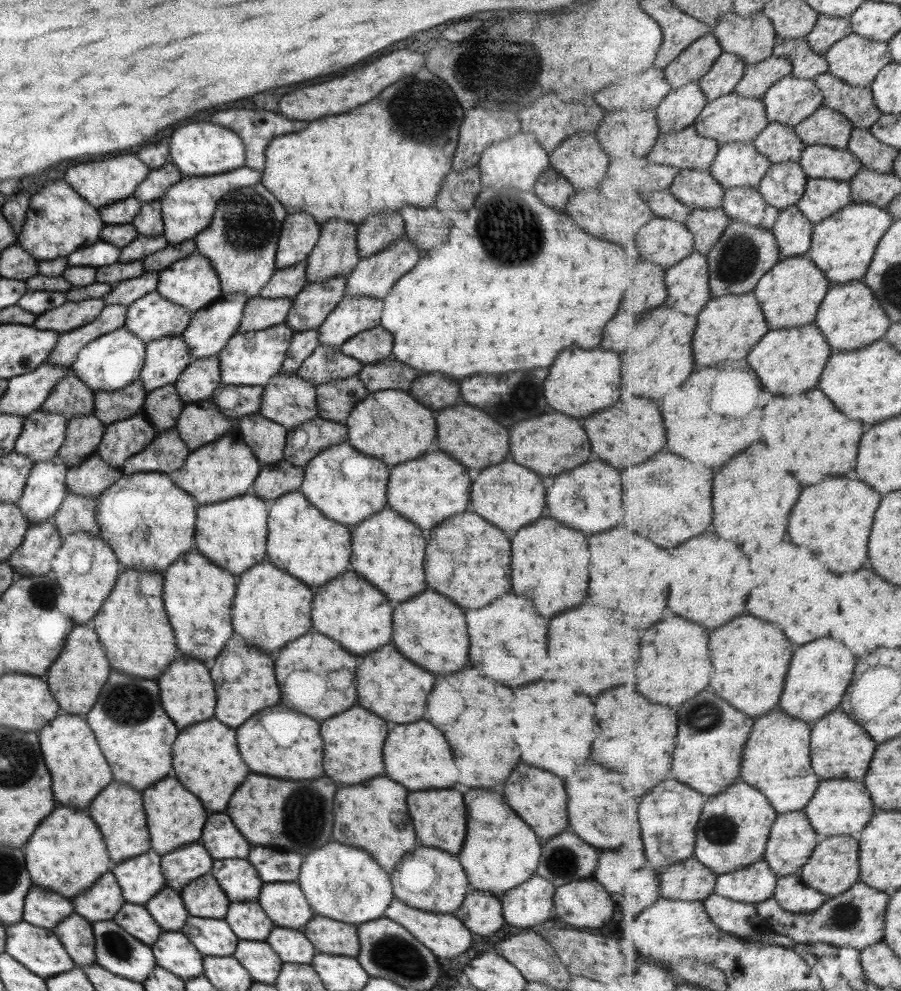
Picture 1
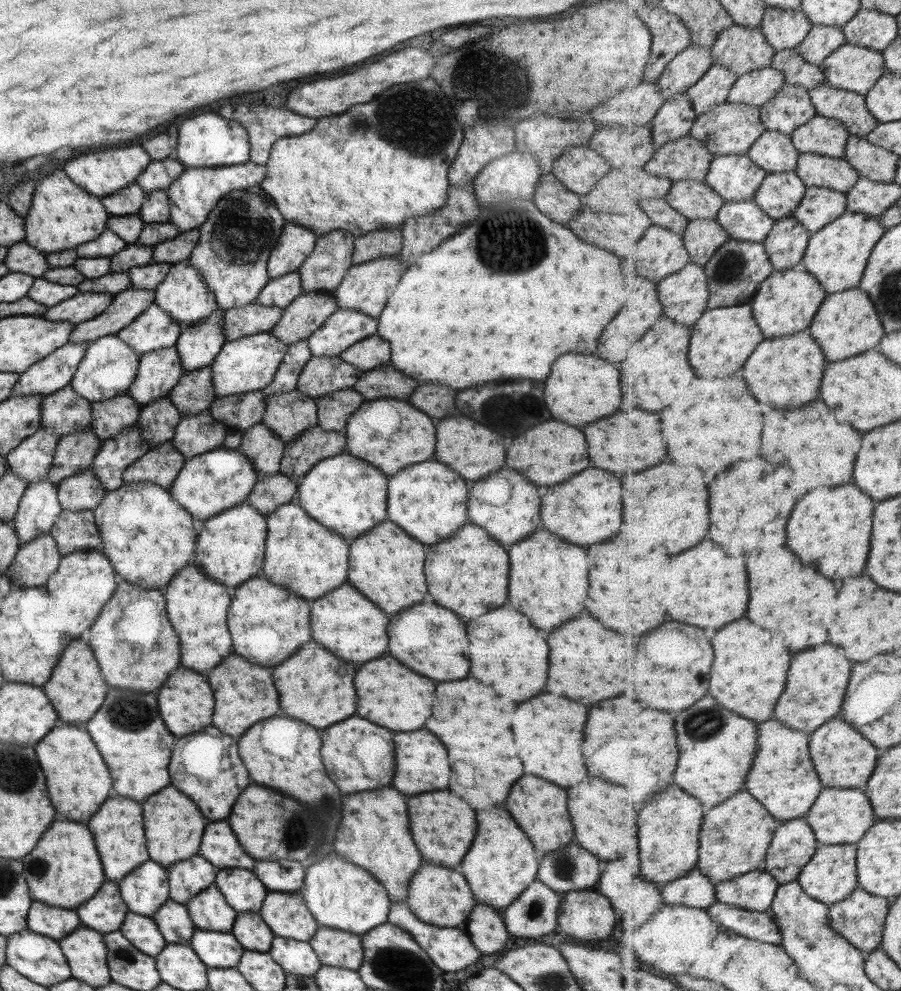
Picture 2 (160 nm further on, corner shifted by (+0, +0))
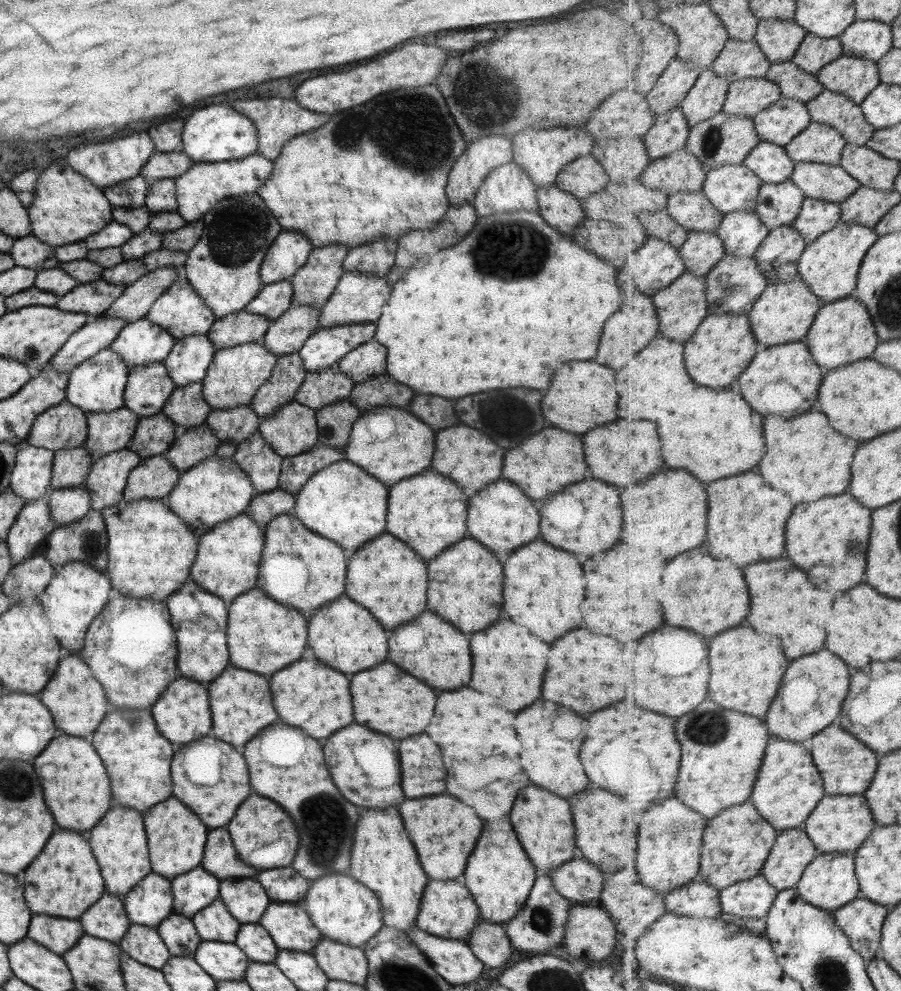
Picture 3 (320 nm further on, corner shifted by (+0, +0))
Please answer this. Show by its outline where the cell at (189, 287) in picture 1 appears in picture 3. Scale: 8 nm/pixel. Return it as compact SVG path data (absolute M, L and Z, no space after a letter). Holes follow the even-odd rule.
M179 269L179 271L176 271L177 278L175 282L159 298L156 298L155 302L151 303L147 314L144 316L149 322L156 324L161 330L170 334L174 341L192 334L205 335L211 323L216 319L211 310L195 294L195 291L184 277L183 270Z

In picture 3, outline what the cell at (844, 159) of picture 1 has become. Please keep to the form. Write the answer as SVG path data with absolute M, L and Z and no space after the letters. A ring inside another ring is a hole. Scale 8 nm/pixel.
M800 162L790 178L809 198L821 198L833 202L846 201L859 187L859 180L853 178L850 172L845 171L840 164L831 166L822 162Z

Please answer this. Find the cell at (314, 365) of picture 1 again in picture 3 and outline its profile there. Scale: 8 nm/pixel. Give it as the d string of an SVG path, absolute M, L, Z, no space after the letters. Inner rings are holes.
M336 368L306 372L301 387L293 396L294 402L317 411L348 399L354 384Z

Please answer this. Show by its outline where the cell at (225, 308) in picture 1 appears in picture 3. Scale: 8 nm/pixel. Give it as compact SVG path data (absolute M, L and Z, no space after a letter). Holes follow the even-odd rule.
M192 334L174 341L174 345L163 359L167 377L175 387L200 382L205 377L215 350L203 334Z

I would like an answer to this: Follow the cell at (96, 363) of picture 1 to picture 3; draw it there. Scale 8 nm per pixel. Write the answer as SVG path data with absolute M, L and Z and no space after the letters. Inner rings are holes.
M109 347L91 355L78 366L68 372L69 379L65 386L65 397L72 406L84 414L88 412L113 412L124 406L123 394L128 376L127 367L122 358L111 352Z

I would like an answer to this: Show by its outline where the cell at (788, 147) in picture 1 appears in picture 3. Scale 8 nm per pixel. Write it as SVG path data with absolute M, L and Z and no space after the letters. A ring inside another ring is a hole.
M763 140L750 152L744 164L764 183L771 184L790 180L797 166L785 146Z

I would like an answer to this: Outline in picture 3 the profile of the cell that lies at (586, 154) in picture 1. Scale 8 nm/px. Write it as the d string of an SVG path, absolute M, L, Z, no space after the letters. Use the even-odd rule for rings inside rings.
M589 154L576 158L563 166L553 185L581 200L601 191L608 183L608 176Z

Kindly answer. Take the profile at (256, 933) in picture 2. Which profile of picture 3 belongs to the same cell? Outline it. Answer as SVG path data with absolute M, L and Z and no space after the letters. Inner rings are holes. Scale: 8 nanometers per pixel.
M258 923L239 926L234 943L249 961L274 964L278 948Z

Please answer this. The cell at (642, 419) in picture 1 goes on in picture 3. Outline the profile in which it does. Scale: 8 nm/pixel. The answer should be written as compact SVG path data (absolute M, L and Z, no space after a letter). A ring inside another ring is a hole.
M617 420L589 430L583 436L583 454L591 476L615 488L637 486L665 466L661 458L661 440L657 434L657 424L643 420Z

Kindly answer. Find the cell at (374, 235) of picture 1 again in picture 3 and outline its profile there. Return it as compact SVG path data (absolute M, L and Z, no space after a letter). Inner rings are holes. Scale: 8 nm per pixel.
M395 240L371 242L367 246L351 248L342 262L344 272L360 272L384 278L394 263L397 243Z

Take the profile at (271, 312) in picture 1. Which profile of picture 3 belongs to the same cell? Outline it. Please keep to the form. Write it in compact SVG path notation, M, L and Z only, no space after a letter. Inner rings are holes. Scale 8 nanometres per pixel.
M245 310L217 318L206 332L213 350L223 350L248 342L258 343L265 334L271 320Z

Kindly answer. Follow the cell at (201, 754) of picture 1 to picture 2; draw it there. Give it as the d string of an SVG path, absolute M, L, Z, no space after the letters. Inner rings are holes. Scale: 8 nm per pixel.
M210 725L205 727L199 732L191 734L186 734L181 738L176 739L175 744L173 745L173 750L171 750L171 760L169 760L169 778L170 785L175 786L181 794L185 794L187 798L190 798L193 801L193 804L199 809L201 816L205 818L208 822L211 820L225 820L231 812L231 806L235 804L237 796L243 792L243 788L249 784L249 778L247 778L247 770L245 766L241 764L239 756L237 756L237 744L233 738L227 738L220 730L217 730L214 726ZM195 733L199 734L208 734L213 736L213 738L219 738L223 742L223 752L221 752L221 762L220 762L220 771L217 775L217 778L213 780L200 779L199 777L189 774L186 770L183 770L181 762L179 762L179 752L183 748L183 744L188 740L191 740L191 736L195 736Z

